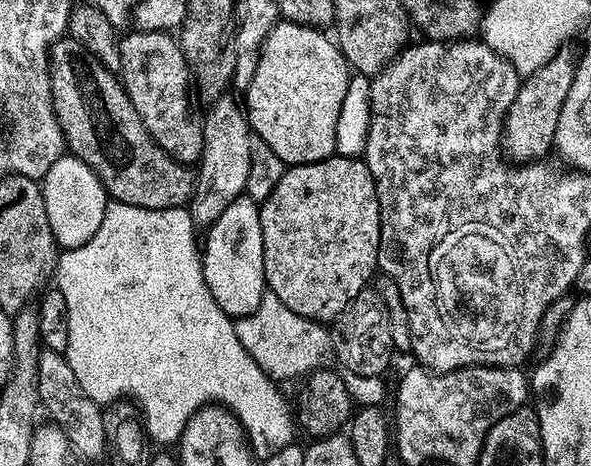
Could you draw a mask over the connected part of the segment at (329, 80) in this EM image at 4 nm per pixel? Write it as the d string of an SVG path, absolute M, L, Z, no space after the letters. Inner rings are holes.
M278 21L263 41L257 55L255 77L243 93L244 110L252 134L259 136L287 165L318 163L329 158L335 151L335 125L338 124L339 109L346 96L351 68L336 42L324 35L324 30L307 23Z

